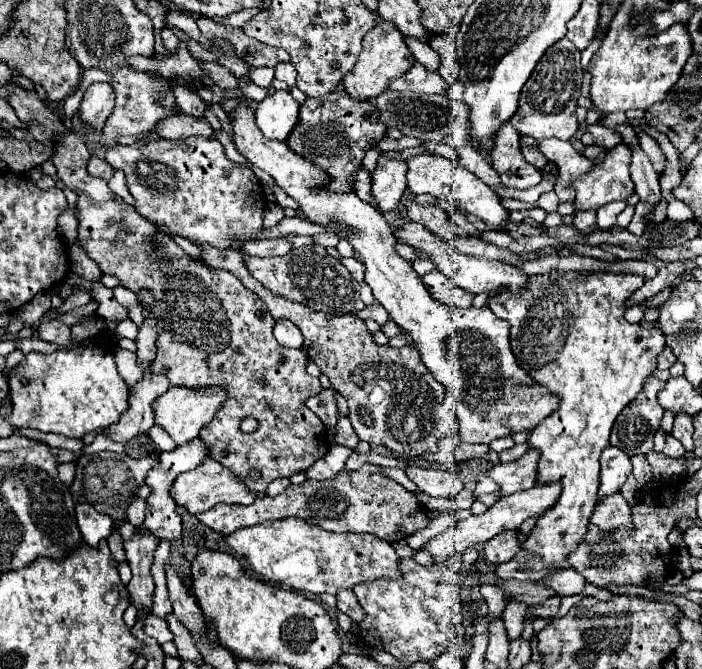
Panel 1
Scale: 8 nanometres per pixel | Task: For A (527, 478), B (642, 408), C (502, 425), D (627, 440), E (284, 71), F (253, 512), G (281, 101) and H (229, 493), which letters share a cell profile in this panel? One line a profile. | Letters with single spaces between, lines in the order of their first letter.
A
B D
C
E
F
G
H

